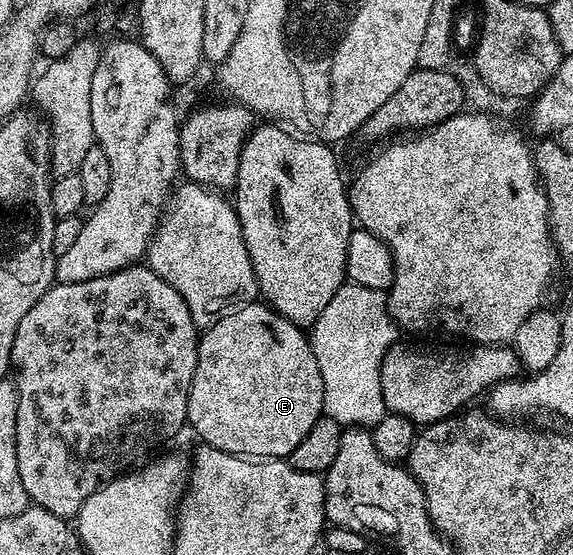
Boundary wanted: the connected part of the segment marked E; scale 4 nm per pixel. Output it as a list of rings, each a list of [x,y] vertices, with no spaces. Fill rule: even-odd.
[[[265,303],[241,305],[239,309],[233,309],[228,315],[220,317],[216,324],[209,326],[201,334],[198,343],[198,362],[196,363],[196,371],[192,375],[190,394],[188,395],[188,411],[186,412],[189,428],[194,428],[195,435],[199,437],[197,440],[201,444],[211,445],[216,451],[224,451],[237,457],[248,457],[251,459],[289,458],[290,453],[296,451],[297,445],[300,444],[300,439],[304,439],[304,435],[308,435],[308,431],[312,431],[312,427],[316,424],[319,417],[323,416],[323,403],[324,379],[320,379],[320,367],[316,363],[316,355],[314,354],[313,347],[310,345],[309,336],[299,326],[281,317],[269,305]]]

